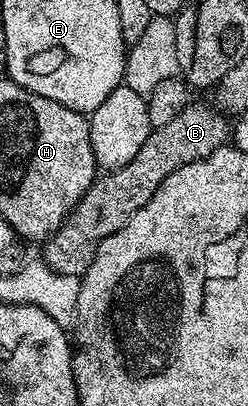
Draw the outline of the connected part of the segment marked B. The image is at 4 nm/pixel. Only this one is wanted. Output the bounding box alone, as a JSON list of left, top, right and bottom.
[44,102,230,276]

